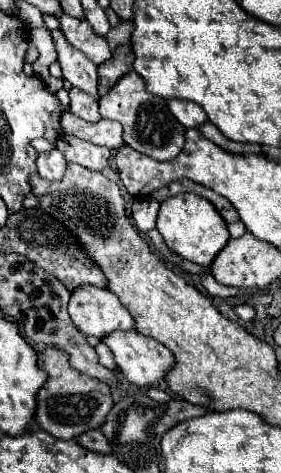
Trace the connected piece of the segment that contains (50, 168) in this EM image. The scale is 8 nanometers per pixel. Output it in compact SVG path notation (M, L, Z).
M58 149L50 153L40 153L36 159L36 165L38 165L38 175L48 181L60 181L68 167L64 157L58 153Z

